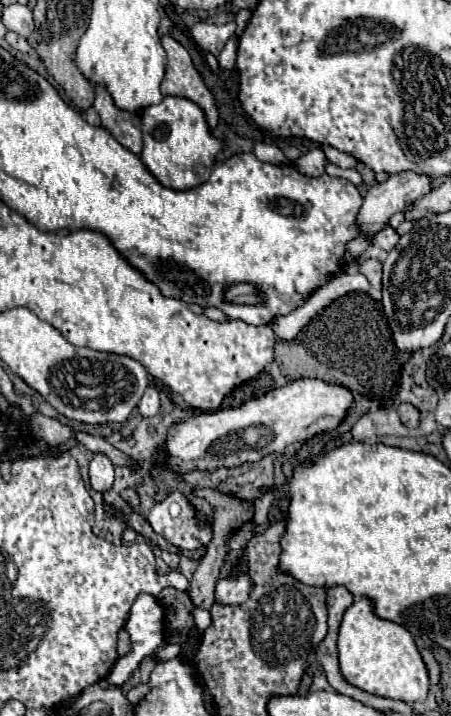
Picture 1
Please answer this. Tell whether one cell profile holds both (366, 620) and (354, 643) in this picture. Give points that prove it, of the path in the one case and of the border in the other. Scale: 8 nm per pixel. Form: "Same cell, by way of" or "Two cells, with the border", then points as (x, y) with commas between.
Same cell, by way of (366, 633)

